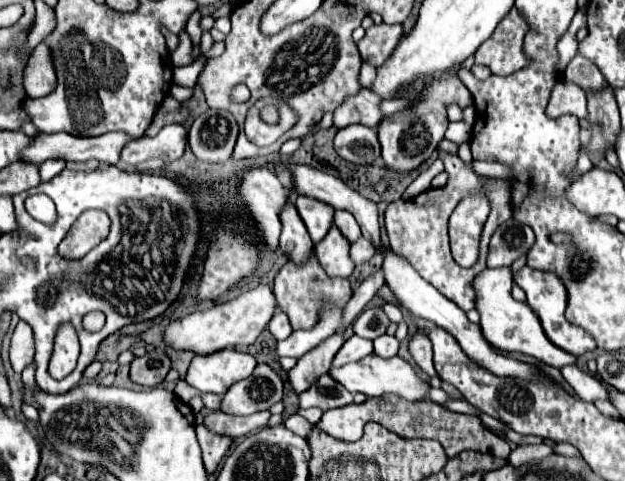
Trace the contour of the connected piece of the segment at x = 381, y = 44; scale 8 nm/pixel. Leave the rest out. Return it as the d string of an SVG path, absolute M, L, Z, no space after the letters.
M374 24L366 30L364 38L356 44L358 52L362 56L362 60L366 60L372 66L380 66L384 64L384 60L392 54L392 50L396 48L396 42L402 36L402 26L394 24Z

